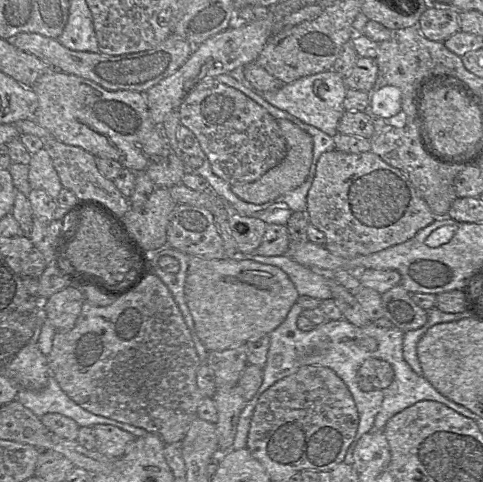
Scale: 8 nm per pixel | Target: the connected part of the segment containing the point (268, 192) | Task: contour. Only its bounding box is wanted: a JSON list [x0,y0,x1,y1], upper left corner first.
[231,120,313,204]

